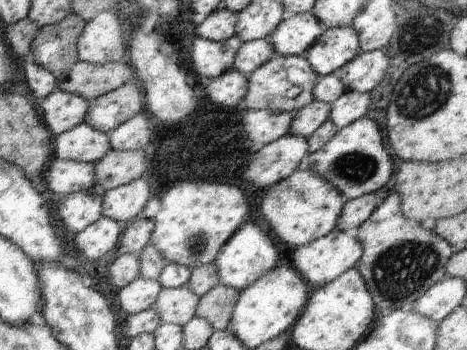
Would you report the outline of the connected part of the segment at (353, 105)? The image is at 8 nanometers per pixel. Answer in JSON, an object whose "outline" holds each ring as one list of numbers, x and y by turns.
{"outline":[[345,91,331,103,330,119,339,128,366,116,371,106,369,92]]}

